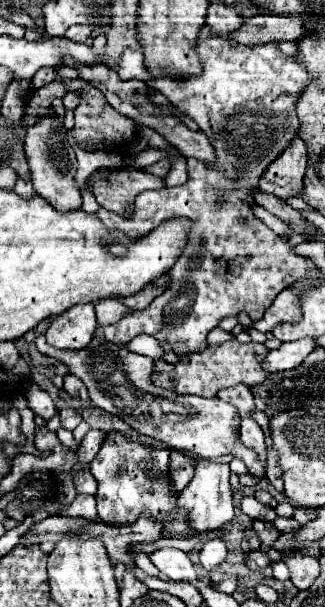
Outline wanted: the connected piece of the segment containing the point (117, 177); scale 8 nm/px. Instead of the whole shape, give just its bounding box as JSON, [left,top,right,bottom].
[88,169,166,219]

